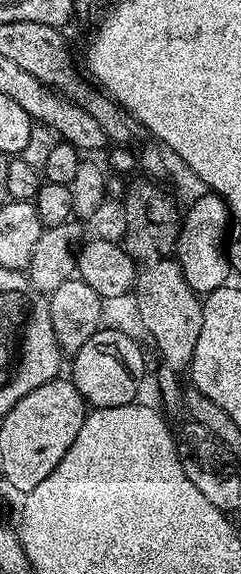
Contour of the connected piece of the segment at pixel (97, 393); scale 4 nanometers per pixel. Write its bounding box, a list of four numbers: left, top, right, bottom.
[72,326,146,408]

